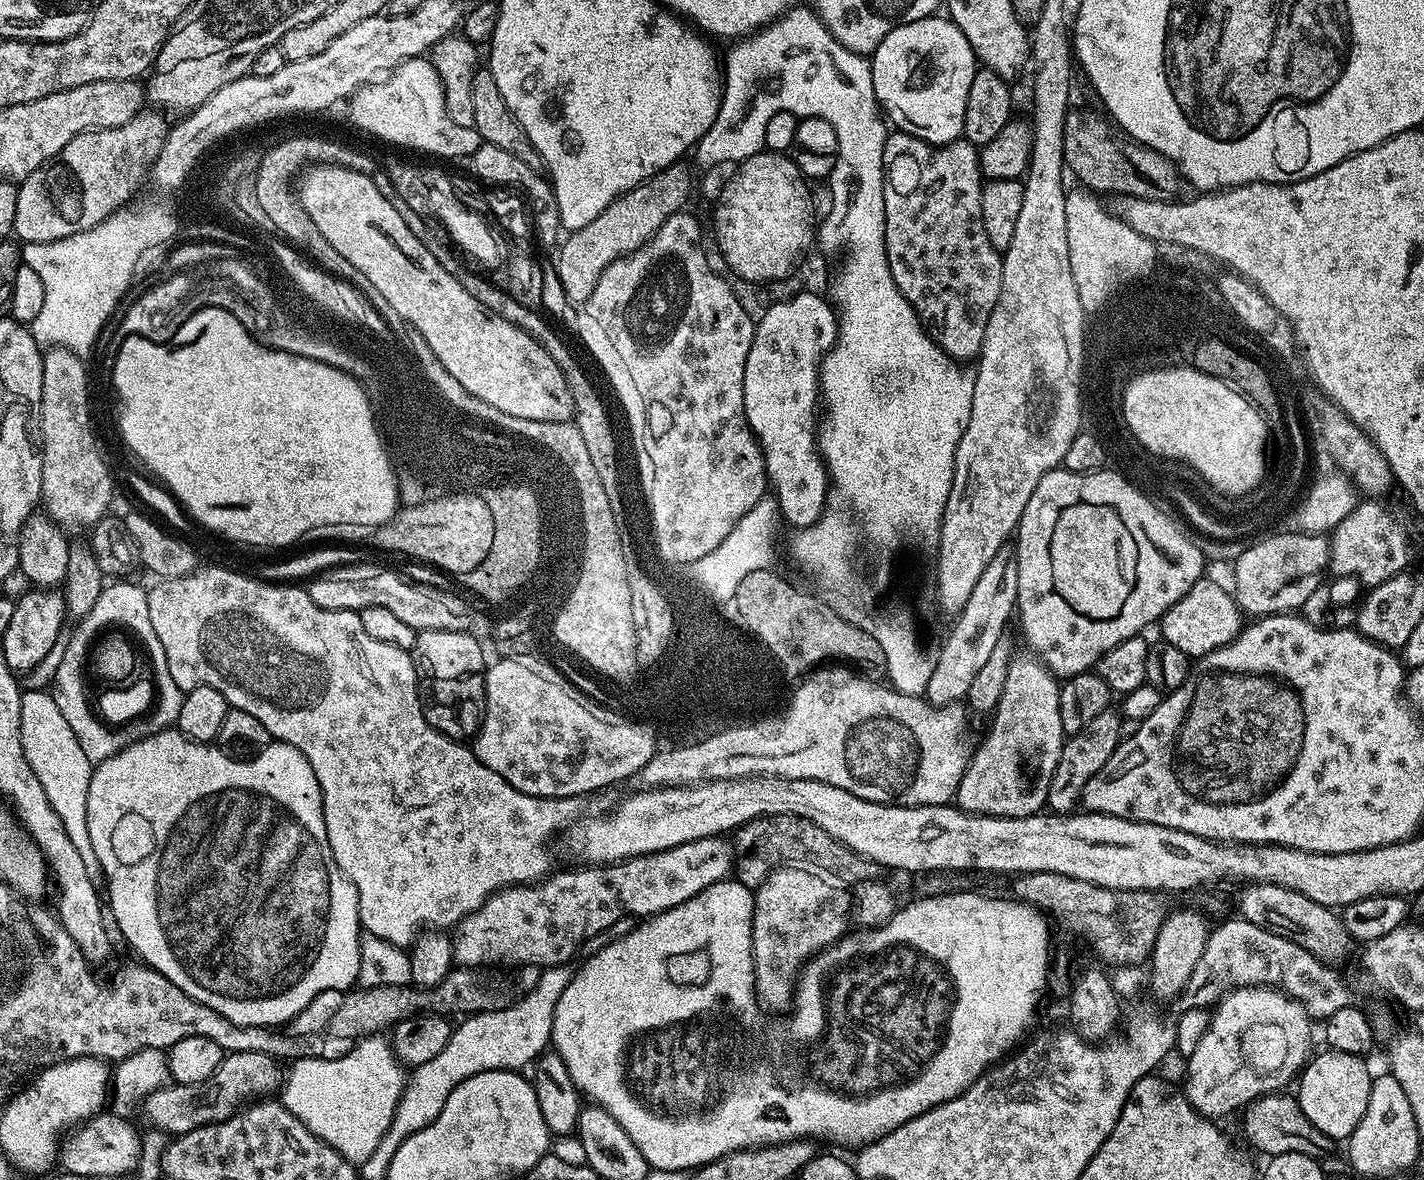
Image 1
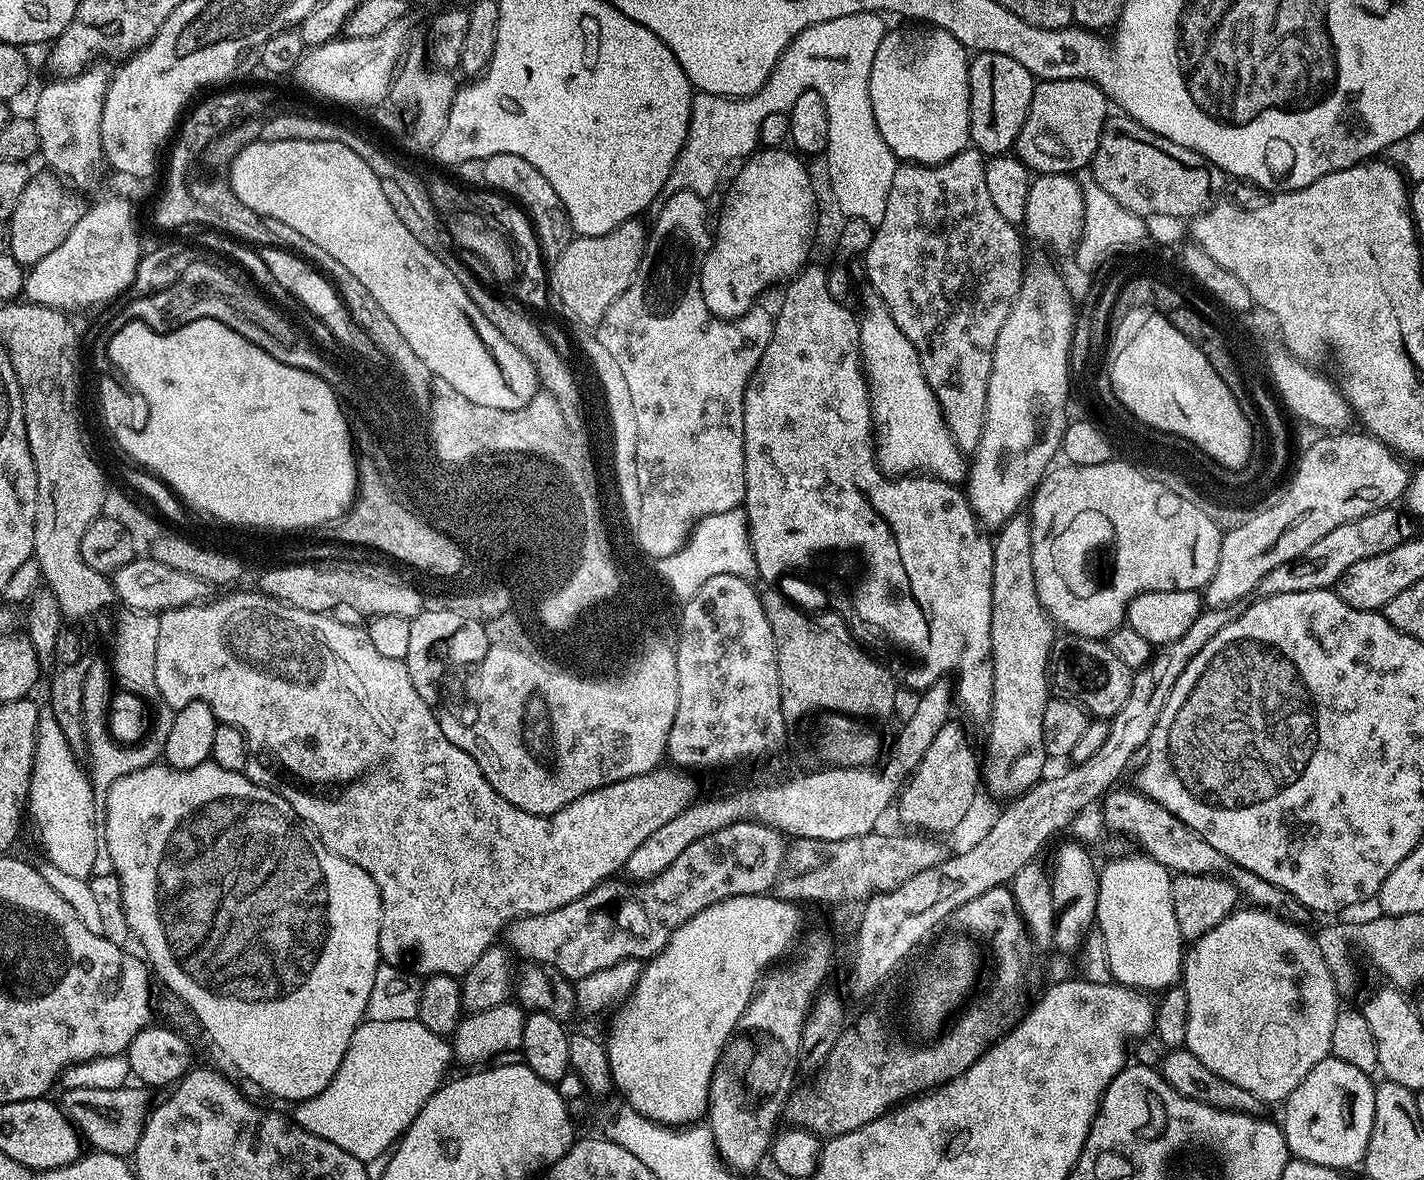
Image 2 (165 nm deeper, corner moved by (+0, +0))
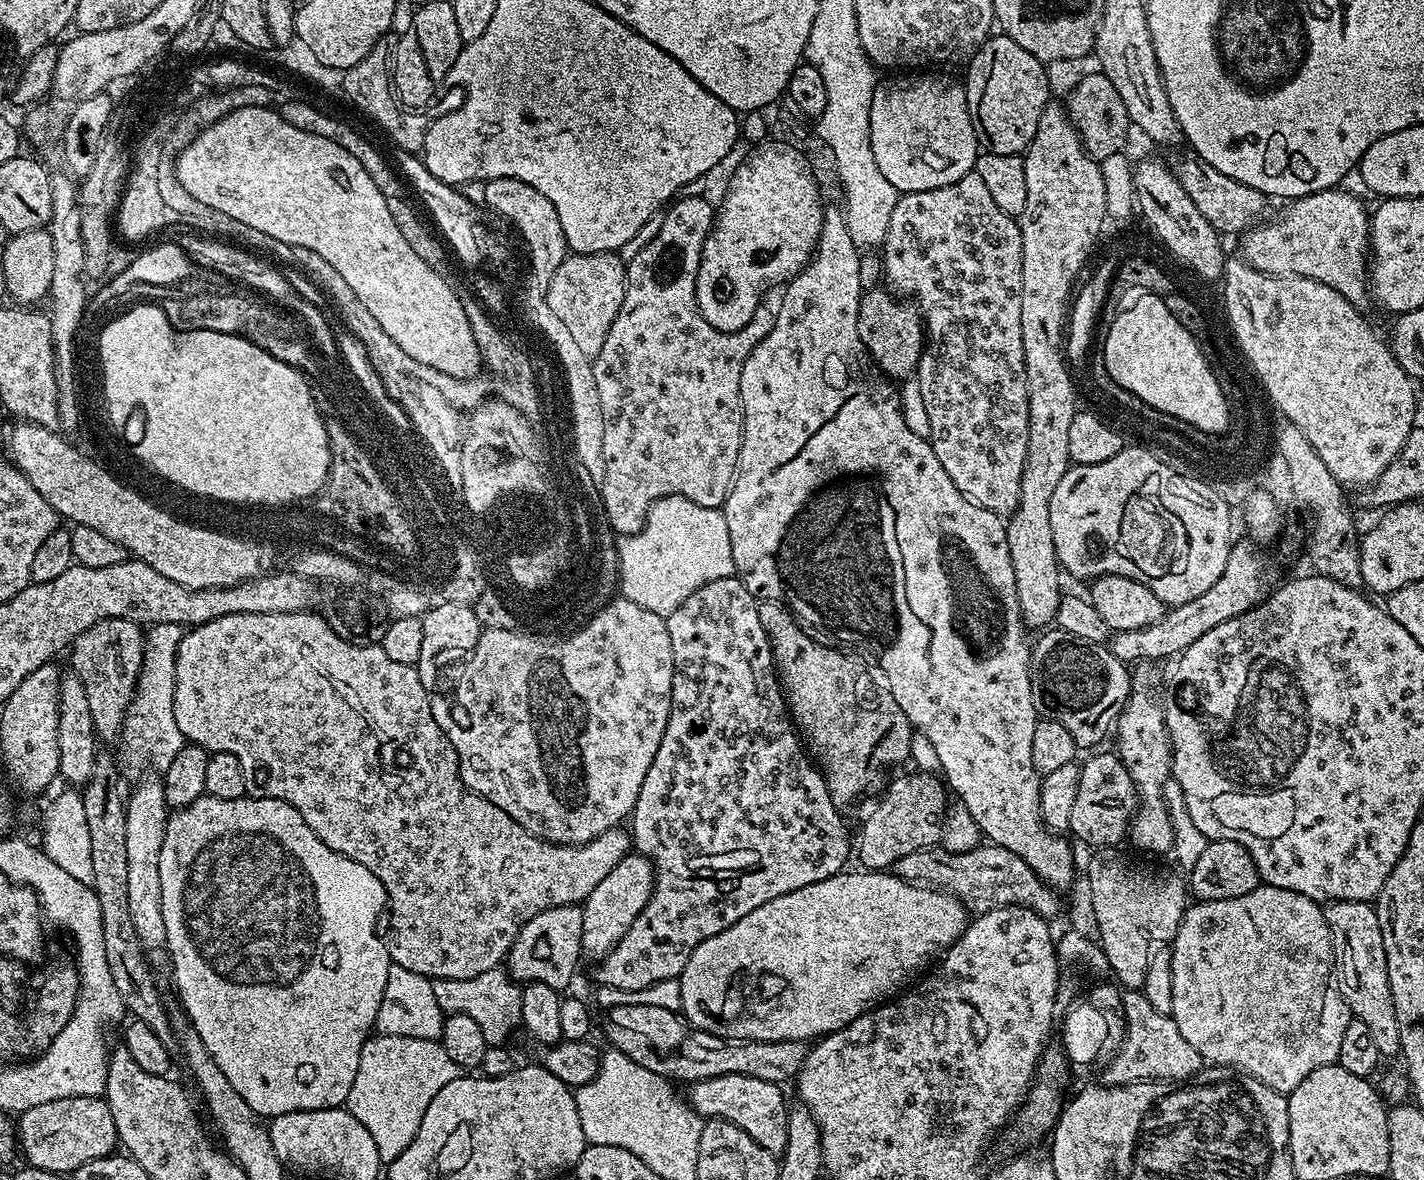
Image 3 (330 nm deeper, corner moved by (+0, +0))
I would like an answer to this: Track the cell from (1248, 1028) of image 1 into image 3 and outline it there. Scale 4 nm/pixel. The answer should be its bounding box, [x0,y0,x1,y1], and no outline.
[1170,884,1354,1094]

